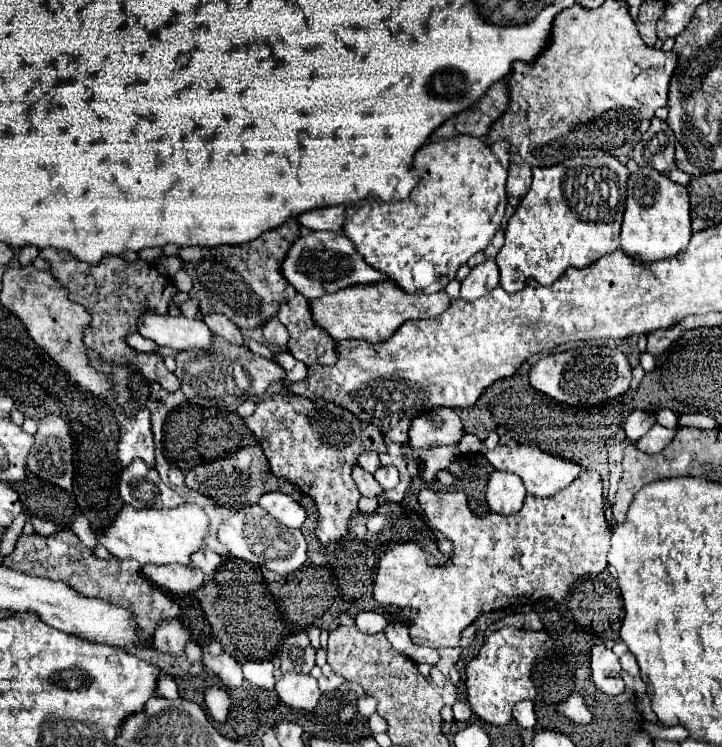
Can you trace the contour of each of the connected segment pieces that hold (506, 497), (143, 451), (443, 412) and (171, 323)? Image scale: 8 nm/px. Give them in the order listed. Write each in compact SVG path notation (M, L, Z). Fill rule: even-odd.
M495 470L487 484L487 504L495 514L515 514L523 506L525 486L517 474Z
M139 408L137 420L125 418L119 410L115 410L115 416L121 422L121 440L117 450L121 464L129 466L135 458L141 458L147 466L155 466L149 412L145 408Z
M431 408L417 416L409 428L409 444L413 448L435 448L457 444L463 436L459 416L451 408Z
M143 314L139 320L139 334L157 342L159 346L167 346L173 350L209 350L213 344L213 332L201 318L185 318L185 316L155 316Z

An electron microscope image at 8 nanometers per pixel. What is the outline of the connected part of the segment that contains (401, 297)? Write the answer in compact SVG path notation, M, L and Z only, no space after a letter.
M383 280L367 286L351 286L347 290L337 290L335 294L311 300L311 312L315 322L327 328L327 332L337 342L347 338L383 342L391 338L403 322L441 316L449 306L451 306L451 298L447 296L445 290L435 294L407 294L393 280Z

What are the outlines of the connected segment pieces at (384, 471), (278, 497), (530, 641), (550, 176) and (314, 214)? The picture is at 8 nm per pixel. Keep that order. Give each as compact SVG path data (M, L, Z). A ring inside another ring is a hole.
M381 466L373 476L381 484L383 490L391 490L399 484L399 472L395 466Z
M269 492L263 494L263 498L259 500L259 504L273 516L277 518L281 524L289 526L289 528L301 528L305 522L305 508L295 502L293 498L289 498L283 492Z
M505 626L495 630L485 644L481 646L479 654L467 664L465 674L465 688L467 688L467 702L481 720L494 725L507 724L511 720L511 710L521 700L533 700L537 696L535 684L533 684L533 670L539 662L539 658L547 660L557 654L555 640L545 632L533 632L523 628Z
M613 156L601 158L569 158L563 164L551 168L535 168L533 184L529 192L521 198L515 214L507 222L505 244L499 250L499 272L501 288L507 292L523 290L527 280L537 280L543 286L551 286L559 280L567 268L585 268L599 260L599 256L609 254L619 248L621 220L625 212L625 182L629 170Z
M329 206L329 208L311 210L311 212L307 212L307 214L301 214L297 220L301 222L301 226L311 228L311 230L343 232L345 206Z

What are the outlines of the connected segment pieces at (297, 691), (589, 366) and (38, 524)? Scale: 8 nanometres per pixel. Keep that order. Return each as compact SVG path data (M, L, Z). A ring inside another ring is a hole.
M283 674L283 678L275 686L275 692L279 694L283 704L307 714L317 708L321 698L317 680L305 674Z
M587 346L587 348L567 350L561 354L551 354L551 356L541 358L531 368L529 382L537 392L541 392L561 404L573 406L573 402L579 394L579 398L585 400L585 406L599 406L629 390L631 366L627 362L627 356L621 354L619 350Z
M31 518L31 524L35 528L37 534L43 534L43 536L51 536L57 532L57 526L51 522L51 520L41 520L41 518Z

